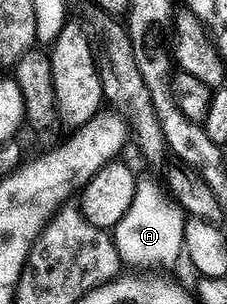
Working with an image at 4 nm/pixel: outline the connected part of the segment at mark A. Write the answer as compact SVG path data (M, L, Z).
M152 181L137 182L134 201L126 215L112 230L112 236L120 252L122 263L127 268L152 269L164 261L181 259L184 251L187 216L177 204L171 203L167 192Z

